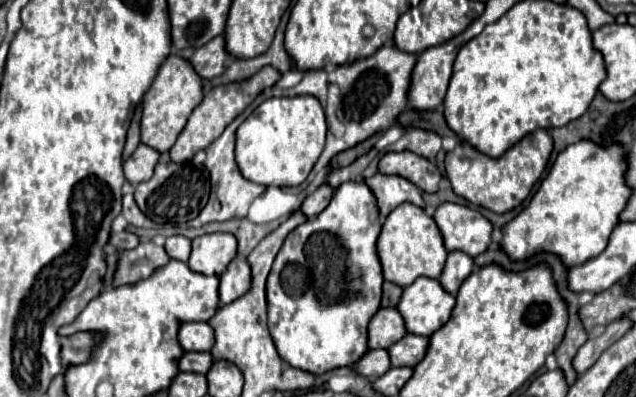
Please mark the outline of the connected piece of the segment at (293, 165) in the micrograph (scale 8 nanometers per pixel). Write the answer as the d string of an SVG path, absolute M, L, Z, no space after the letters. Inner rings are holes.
M312 95L272 97L260 103L236 131L236 165L240 173L264 187L300 185L318 161L326 139L322 105Z

